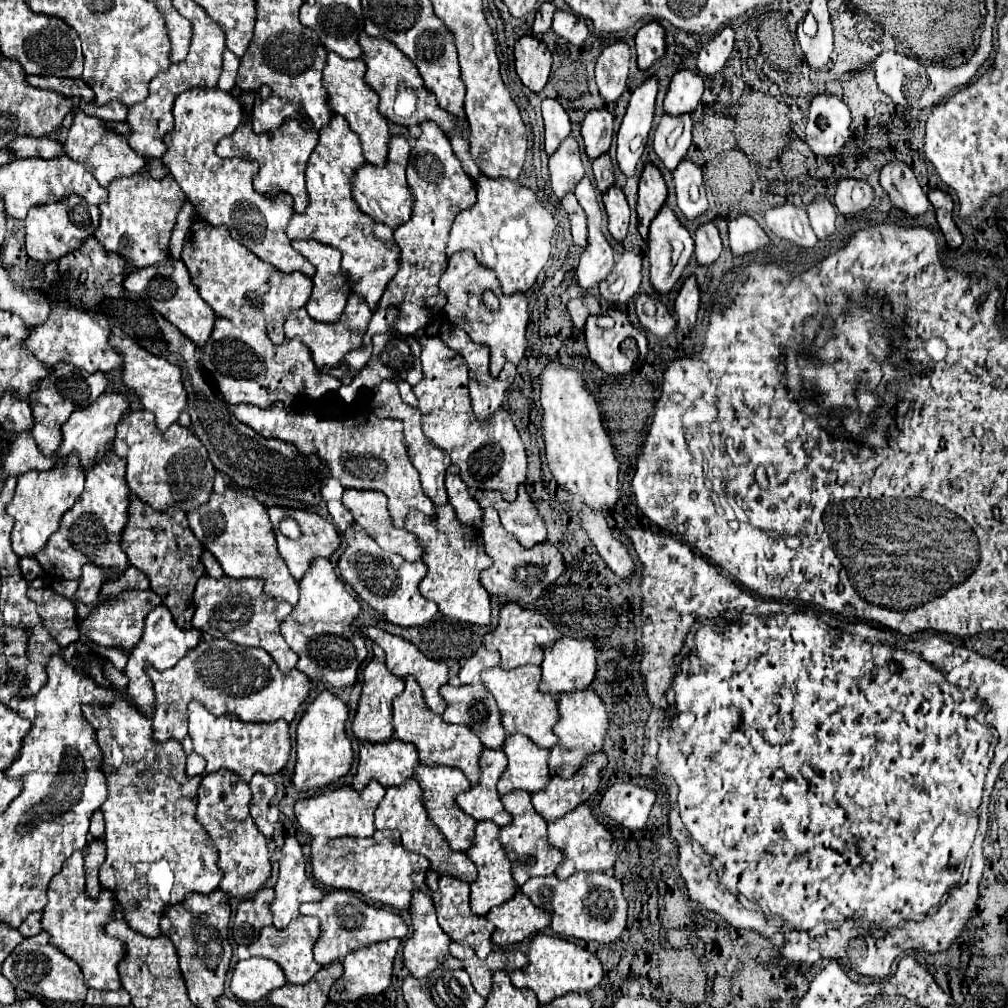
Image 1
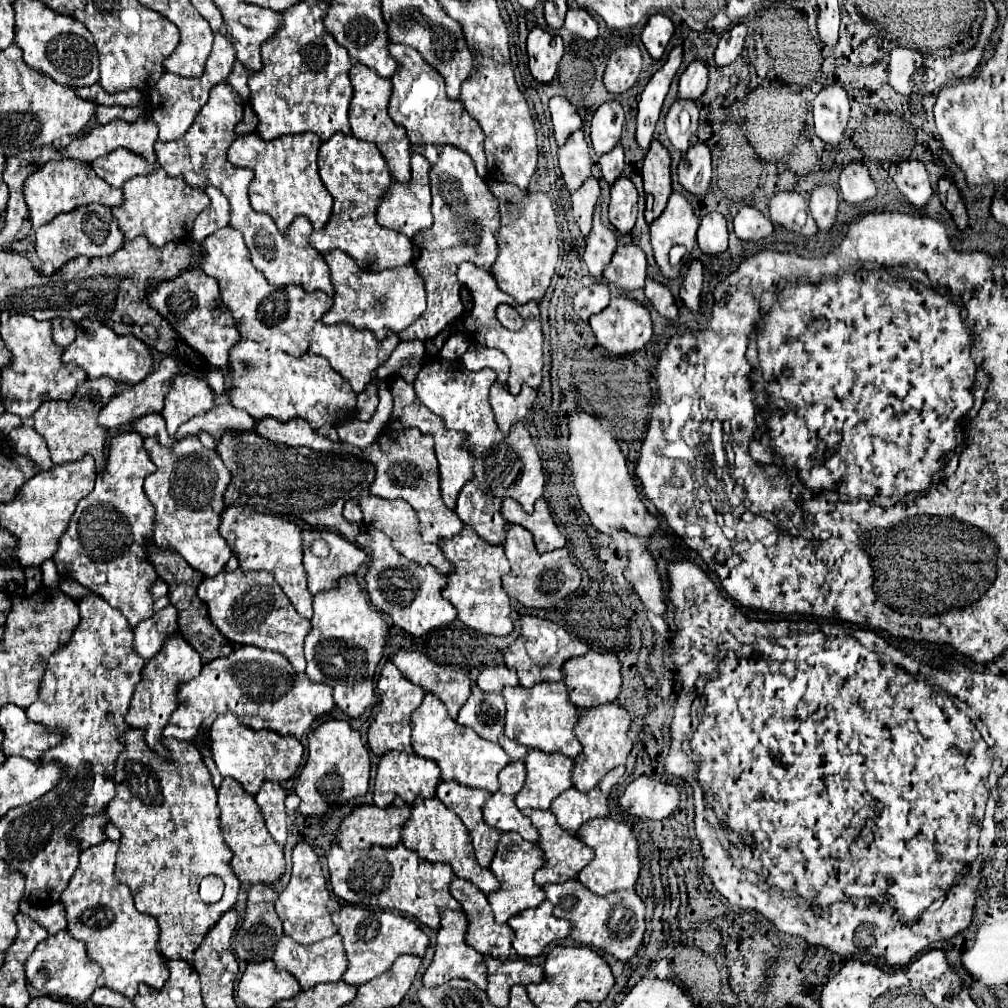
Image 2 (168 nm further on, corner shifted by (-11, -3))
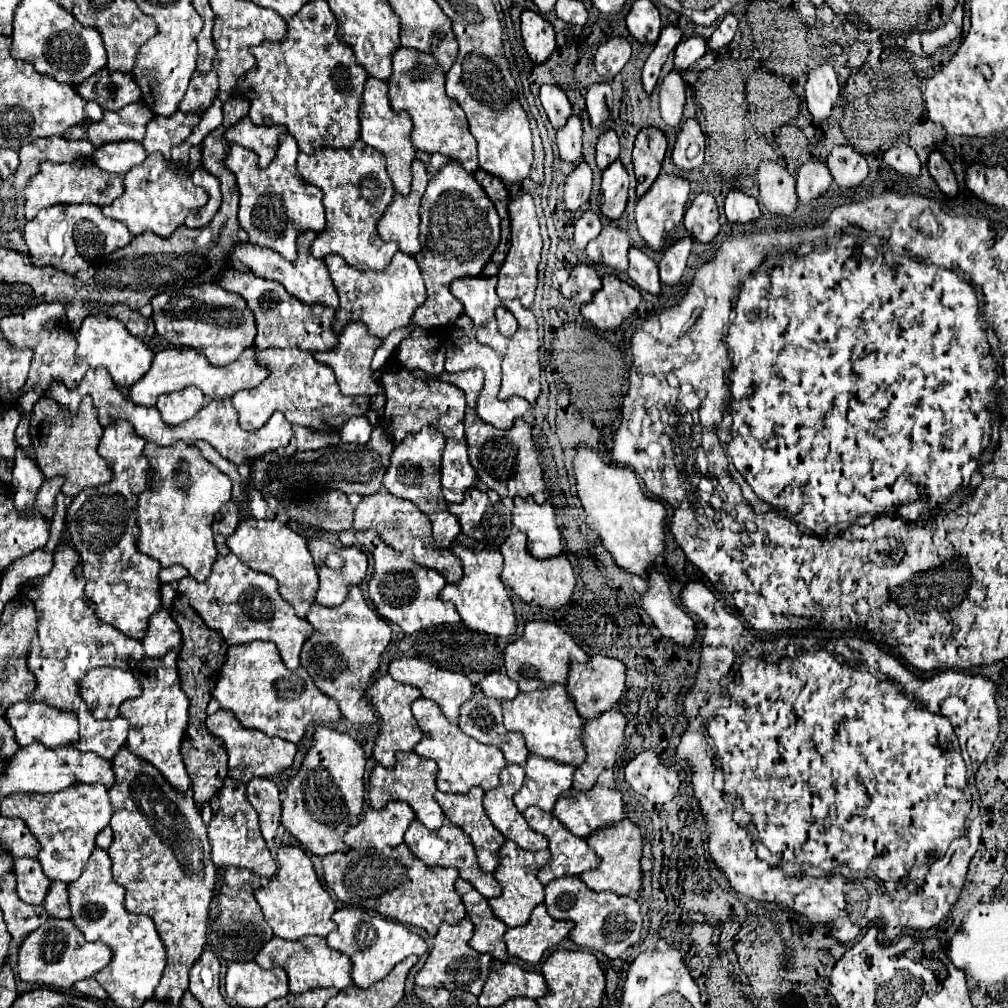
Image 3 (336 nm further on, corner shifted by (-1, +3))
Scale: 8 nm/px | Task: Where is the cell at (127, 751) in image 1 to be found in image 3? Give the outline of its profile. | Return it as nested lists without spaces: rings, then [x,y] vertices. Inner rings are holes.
[[[128,749],[114,757],[112,769],[116,775],[114,787],[108,789],[110,803],[116,809],[110,821],[114,843],[108,849],[112,875],[126,889],[126,911],[152,917],[164,941],[168,965],[154,991],[154,999],[180,1005],[188,989],[190,969],[206,945],[208,909],[218,879],[216,865],[210,859],[206,827],[200,809],[194,805],[192,789],[178,793],[156,767],[140,761]]]

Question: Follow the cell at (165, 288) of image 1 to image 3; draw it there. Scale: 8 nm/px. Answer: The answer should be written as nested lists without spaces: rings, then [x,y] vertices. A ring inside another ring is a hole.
[[[216,283],[168,289],[152,299],[152,307],[156,333],[162,339],[174,347],[202,349],[208,361],[218,367],[236,361],[244,349],[252,347],[256,337],[256,321],[246,301]]]

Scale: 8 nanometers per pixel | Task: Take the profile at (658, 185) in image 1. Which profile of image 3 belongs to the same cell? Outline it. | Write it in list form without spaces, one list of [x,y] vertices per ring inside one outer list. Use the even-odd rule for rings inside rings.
[[[646,127],[638,133],[634,145],[634,171],[638,179],[636,193],[642,197],[656,181],[666,153],[666,135],[656,127]]]

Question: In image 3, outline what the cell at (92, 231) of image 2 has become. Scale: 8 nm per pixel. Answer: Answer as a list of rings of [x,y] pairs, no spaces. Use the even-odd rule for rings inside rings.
[[[84,203],[42,209],[32,221],[26,223],[24,241],[28,245],[32,265],[52,265],[66,273],[78,273],[82,269],[88,269],[88,265],[96,265],[96,261],[104,261],[104,257],[112,255],[116,249],[126,247],[132,241],[132,237],[122,221],[104,217],[98,205]]]

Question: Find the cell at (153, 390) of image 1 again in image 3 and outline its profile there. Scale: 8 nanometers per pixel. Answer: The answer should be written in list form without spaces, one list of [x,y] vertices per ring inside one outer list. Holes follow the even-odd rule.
[[[196,387],[182,389],[176,393],[166,393],[158,397],[156,403],[162,421],[168,425],[180,425],[194,417],[204,407],[204,393]]]

